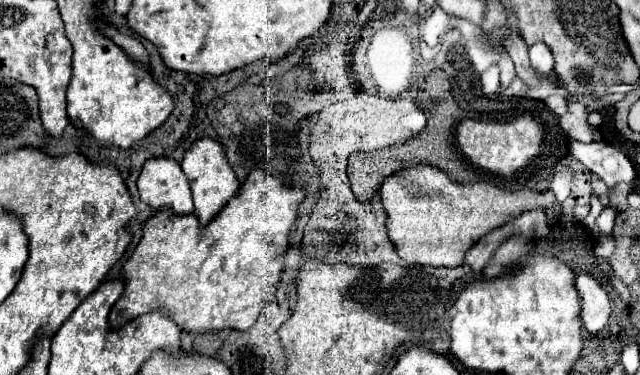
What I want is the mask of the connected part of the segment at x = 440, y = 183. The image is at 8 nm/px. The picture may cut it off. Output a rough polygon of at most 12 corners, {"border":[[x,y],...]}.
{"border":[[416,164],[380,186],[408,264],[462,266],[551,190],[458,184]]}

